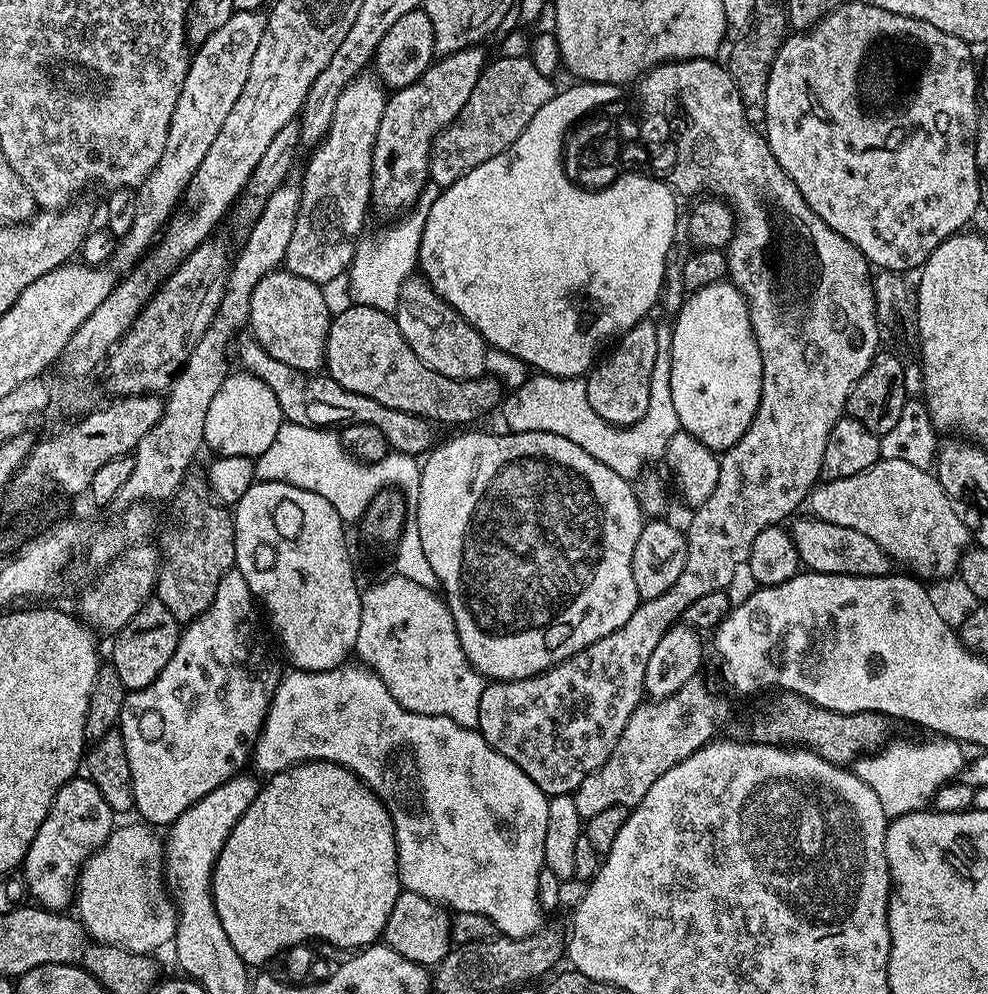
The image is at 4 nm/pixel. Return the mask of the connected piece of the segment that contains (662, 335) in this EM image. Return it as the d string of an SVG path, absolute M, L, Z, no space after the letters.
M657 323L660 349L658 362L654 362L654 374L650 378L650 406L637 424L629 428L616 428L594 414L590 398L586 398L586 383L570 376L546 376L532 374L512 393L503 397L499 415L504 415L504 428L509 432L545 432L558 434L558 438L570 438L574 446L582 446L590 458L598 458L602 466L610 466L629 482L635 481L645 471L651 460L658 461L665 455L672 435L680 428L678 414L674 414L674 397L670 395L670 362L672 361L672 324Z

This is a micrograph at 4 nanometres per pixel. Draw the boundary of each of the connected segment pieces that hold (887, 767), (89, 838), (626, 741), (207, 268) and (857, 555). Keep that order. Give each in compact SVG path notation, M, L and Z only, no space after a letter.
M924 738L928 740L896 740L885 743L879 750L865 754L855 761L854 771L882 802L882 810L889 818L911 812L922 812L936 796L943 784L955 781L966 763L965 749L955 740Z
M73 778L58 790L52 809L46 814L30 850L24 855L22 875L31 899L49 910L64 910L73 903L76 882L88 857L99 850L114 830L114 814L98 786L87 778Z
M702 680L686 682L686 686L670 694L670 698L641 702L634 714L630 714L626 730L622 730L622 738L618 738L618 746L614 746L614 754L571 793L581 821L587 822L594 814L610 810L610 806L635 808L646 790L650 790L666 770L690 758L690 754L717 735L716 719L727 714L728 704L722 697L715 696Z
M209 238L193 250L157 288L155 296L144 306L128 332L112 348L106 360L108 366L108 384L116 391L117 397L143 396L145 394L160 394L172 387L176 373L183 368L184 363L194 354L194 346L198 346L198 338L206 334L214 314L218 312L218 302L222 302L222 294L226 290L228 272L230 269L230 252L224 240Z
M805 515L805 520L800 520L796 525L791 525L792 541L800 555L801 565L807 571L821 572L822 574L846 574L847 576L887 576L893 571L894 561L887 556L871 538L866 538L858 530L850 530L850 526L834 526L834 522L822 522L817 516Z

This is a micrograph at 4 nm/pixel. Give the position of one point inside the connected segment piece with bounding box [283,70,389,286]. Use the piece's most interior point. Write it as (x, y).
(335, 196)

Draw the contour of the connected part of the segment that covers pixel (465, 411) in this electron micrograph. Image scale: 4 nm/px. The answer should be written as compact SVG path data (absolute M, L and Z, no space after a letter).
M349 303L340 313L331 317L328 325L328 337L326 338L326 350L324 351L324 368L327 375L331 376L338 386L346 386L346 390L354 390L354 394L366 394L366 398L374 398L374 402L382 402L382 406L390 406L390 410L402 410L406 414L422 416L429 422L440 424L464 424L460 426L472 426L475 420L483 418L487 412L495 413L502 400L500 384L491 380L488 374L478 377L476 380L459 380L458 378L446 378L446 374L438 374L427 368L410 350L406 338L396 325L393 313L374 310L372 306Z

